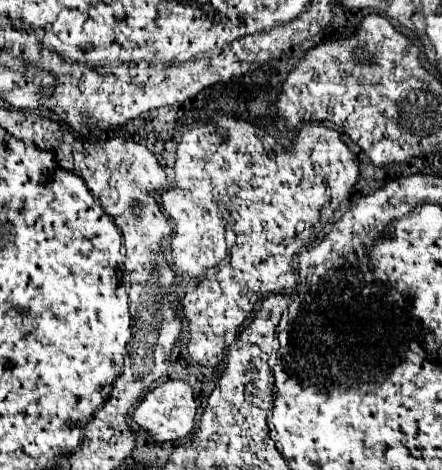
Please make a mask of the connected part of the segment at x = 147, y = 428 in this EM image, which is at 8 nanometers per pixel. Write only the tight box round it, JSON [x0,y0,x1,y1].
[133,380,197,444]

